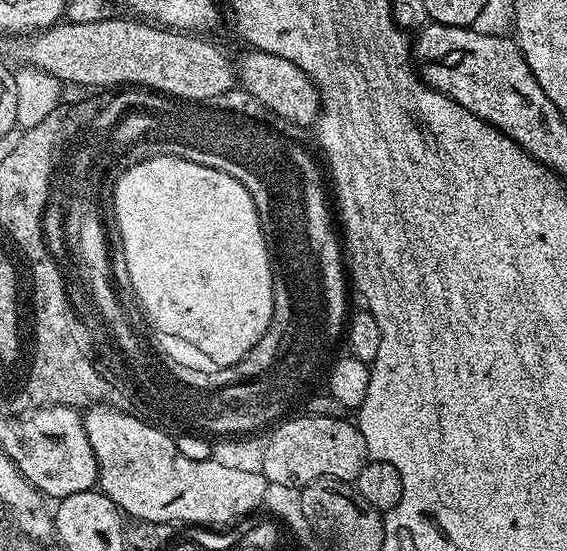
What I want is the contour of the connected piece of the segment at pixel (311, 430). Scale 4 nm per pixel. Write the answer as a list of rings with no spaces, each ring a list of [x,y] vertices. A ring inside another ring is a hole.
[[[303,413],[300,418],[279,421],[273,427],[274,435],[266,438],[266,451],[262,461],[261,475],[271,487],[304,487],[321,478],[335,478],[341,482],[353,483],[360,476],[360,468],[368,461],[364,436],[353,421],[345,422],[345,417],[329,418]]]

